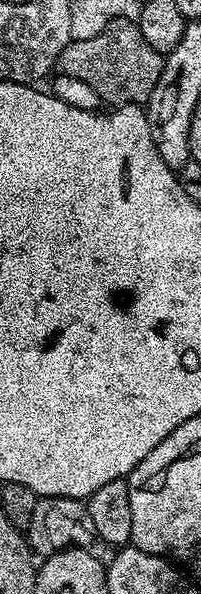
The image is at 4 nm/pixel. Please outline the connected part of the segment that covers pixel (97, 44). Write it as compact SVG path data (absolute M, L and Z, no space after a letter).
M121 19L112 21L112 25L104 29L104 33L88 37L88 41L71 39L70 44L60 53L57 70L96 89L103 104L142 105L150 98L152 89L156 89L156 81L160 81L163 62L163 52L152 49L152 45L144 41L144 33L140 33L137 22Z

